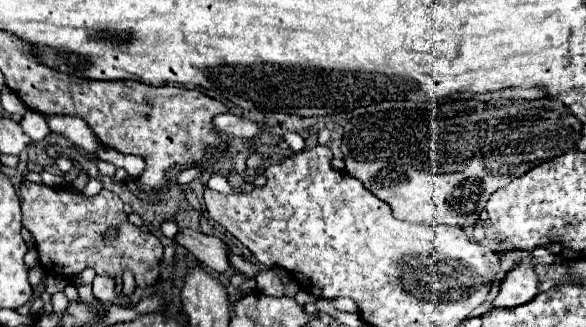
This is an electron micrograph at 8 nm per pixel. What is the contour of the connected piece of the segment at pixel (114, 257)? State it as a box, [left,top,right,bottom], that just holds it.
[18,182,162,286]

